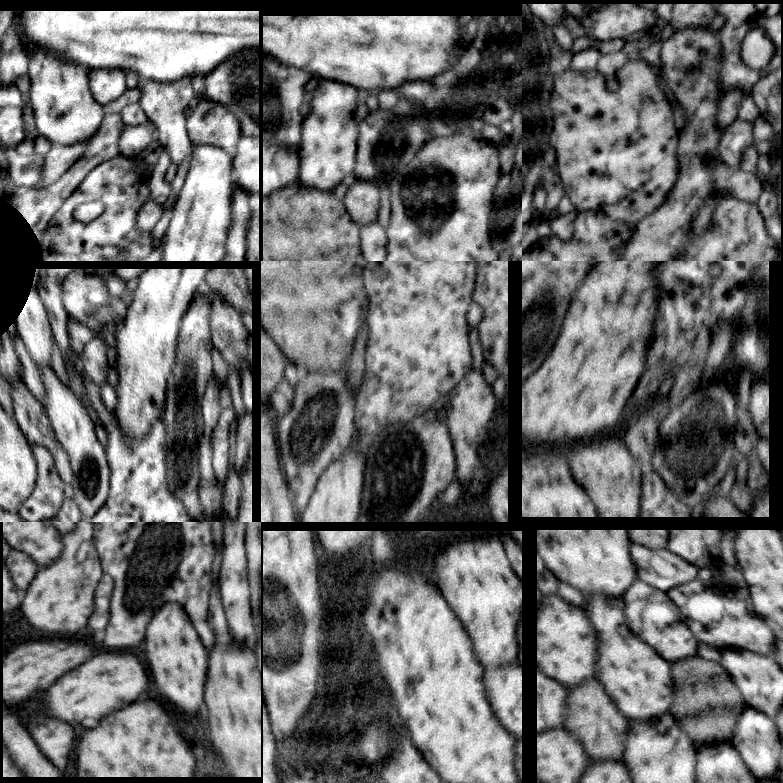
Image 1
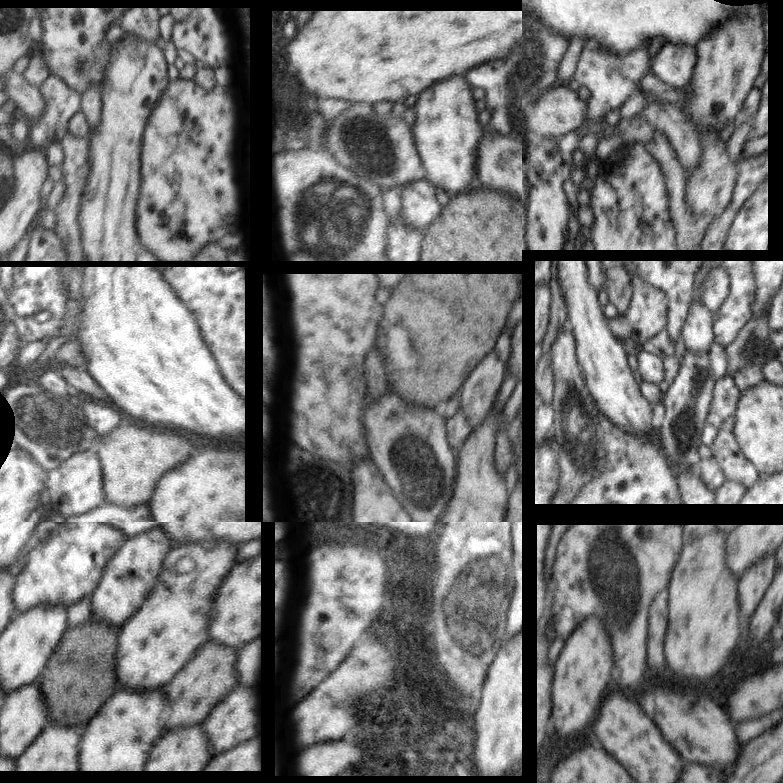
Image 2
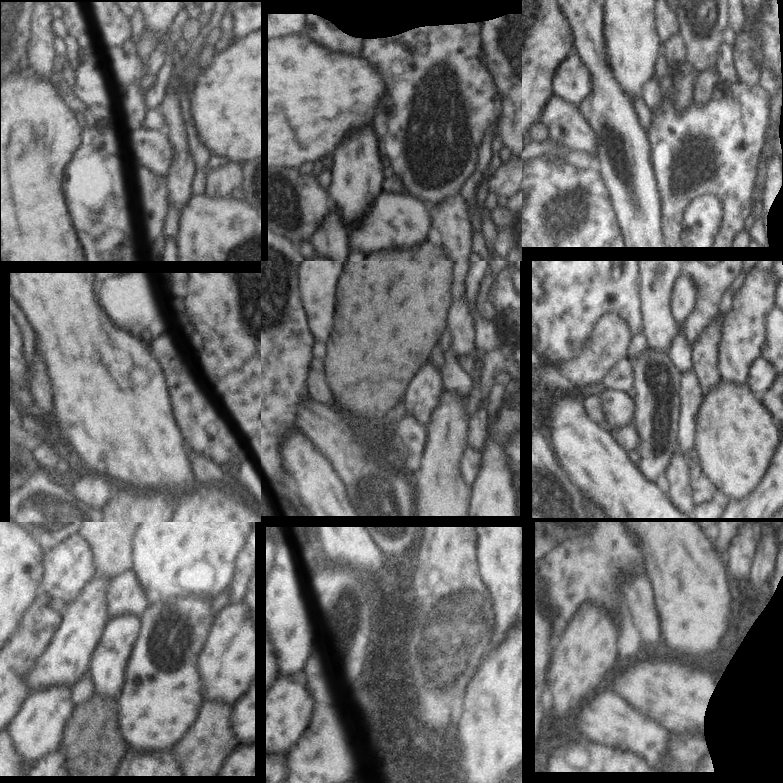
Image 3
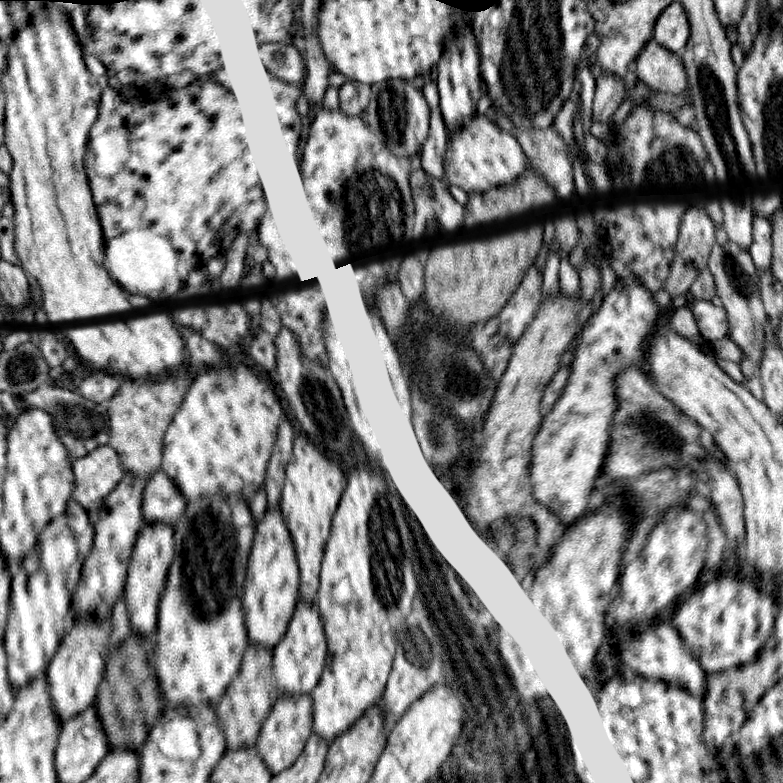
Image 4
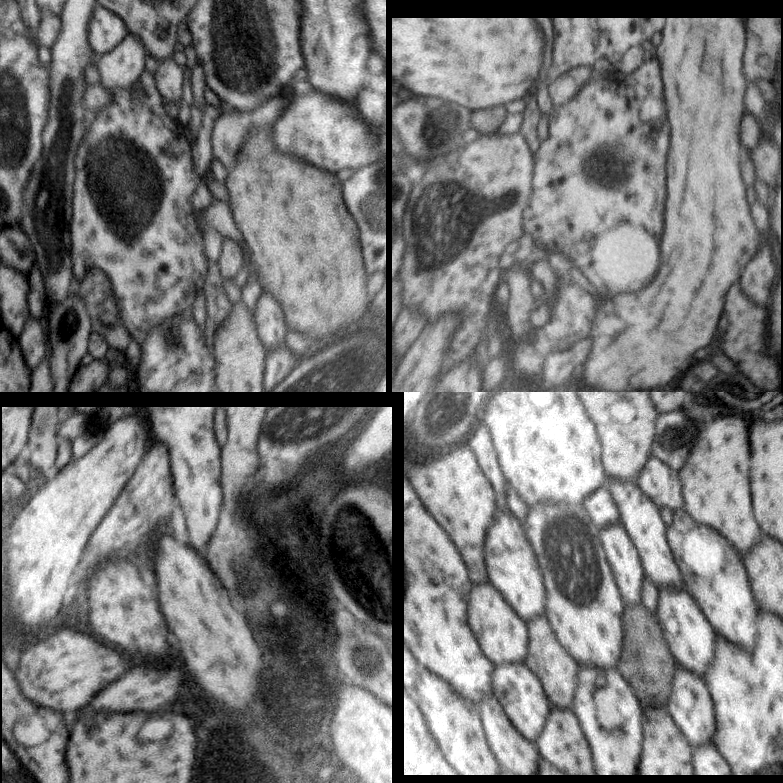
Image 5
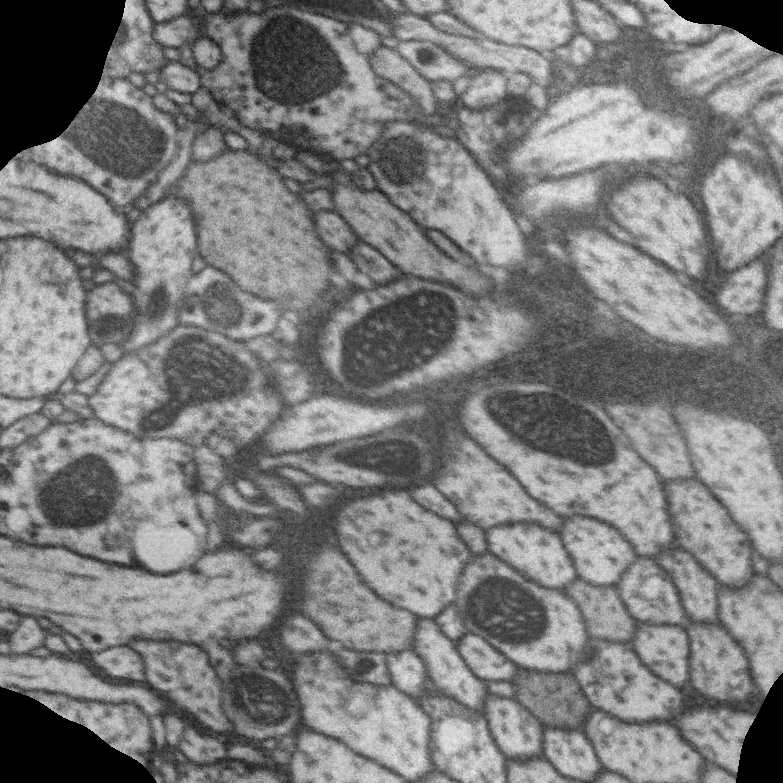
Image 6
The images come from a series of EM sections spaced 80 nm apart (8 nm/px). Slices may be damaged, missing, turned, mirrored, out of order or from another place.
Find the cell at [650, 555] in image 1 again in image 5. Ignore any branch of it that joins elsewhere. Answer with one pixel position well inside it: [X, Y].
[599, 506]

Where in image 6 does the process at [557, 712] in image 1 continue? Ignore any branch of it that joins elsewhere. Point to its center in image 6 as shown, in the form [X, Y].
[603, 556]

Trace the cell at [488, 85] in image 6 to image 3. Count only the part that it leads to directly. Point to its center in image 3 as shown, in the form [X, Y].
[617, 408]

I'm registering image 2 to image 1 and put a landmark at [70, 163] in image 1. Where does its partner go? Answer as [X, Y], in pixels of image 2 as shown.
[682, 168]

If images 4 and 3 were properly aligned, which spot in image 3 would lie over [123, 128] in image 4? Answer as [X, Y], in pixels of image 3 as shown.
[100, 158]

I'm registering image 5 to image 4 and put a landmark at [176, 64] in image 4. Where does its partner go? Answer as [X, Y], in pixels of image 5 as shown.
[608, 55]

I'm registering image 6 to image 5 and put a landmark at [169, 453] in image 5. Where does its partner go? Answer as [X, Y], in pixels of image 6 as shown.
[498, 211]

